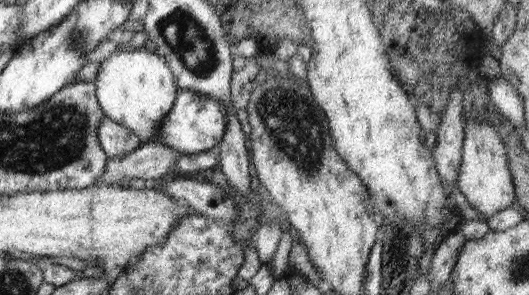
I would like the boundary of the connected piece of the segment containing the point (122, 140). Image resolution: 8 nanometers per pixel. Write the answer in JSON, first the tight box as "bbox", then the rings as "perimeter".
{"bbox":[97,117,144,157],"perimeter":[[[106,117],[100,121],[97,137],[101,149],[110,157],[123,157],[144,143],[132,130]]]}

